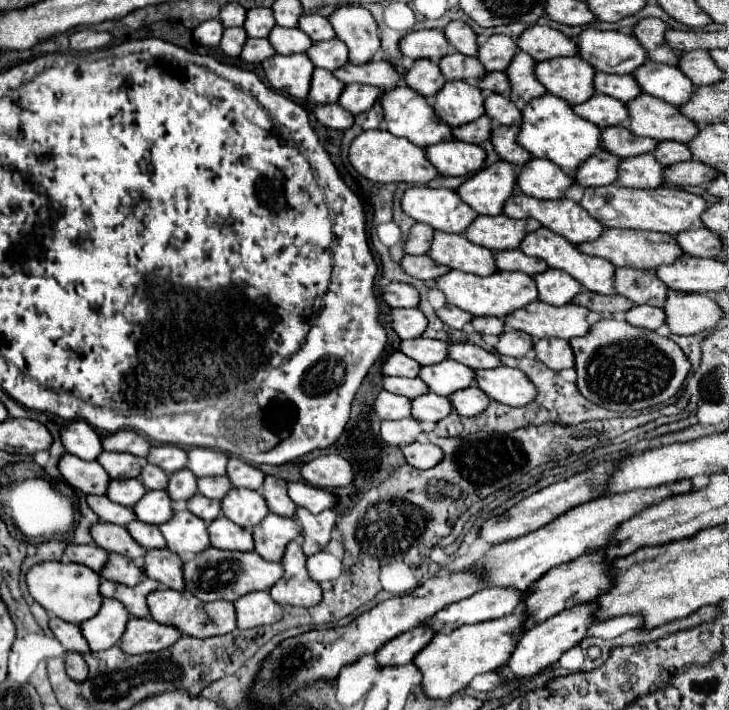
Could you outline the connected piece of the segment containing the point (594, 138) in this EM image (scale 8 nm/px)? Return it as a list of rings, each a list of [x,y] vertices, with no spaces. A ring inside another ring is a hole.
[[[546,93],[530,101],[522,115],[524,123],[520,127],[518,143],[524,145],[524,149],[528,149],[534,157],[554,161],[566,173],[574,173],[588,157],[592,157],[602,147],[602,131],[592,121],[586,121],[580,115],[576,115],[572,105],[556,95]]]

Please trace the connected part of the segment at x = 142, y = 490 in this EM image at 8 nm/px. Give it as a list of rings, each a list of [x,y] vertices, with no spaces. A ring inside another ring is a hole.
[[[140,479],[138,481],[110,481],[110,489],[106,495],[120,505],[134,507],[146,495],[146,487],[142,485]]]

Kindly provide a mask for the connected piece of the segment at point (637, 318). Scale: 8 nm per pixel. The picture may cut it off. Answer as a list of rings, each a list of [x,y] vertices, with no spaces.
[[[634,305],[626,313],[626,321],[634,327],[646,327],[650,331],[656,331],[666,323],[666,313],[660,307],[650,307],[650,305]]]

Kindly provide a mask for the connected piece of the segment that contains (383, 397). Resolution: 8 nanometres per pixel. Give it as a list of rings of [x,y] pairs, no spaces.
[[[382,391],[376,397],[374,409],[382,419],[404,419],[412,413],[412,399],[404,395]]]

